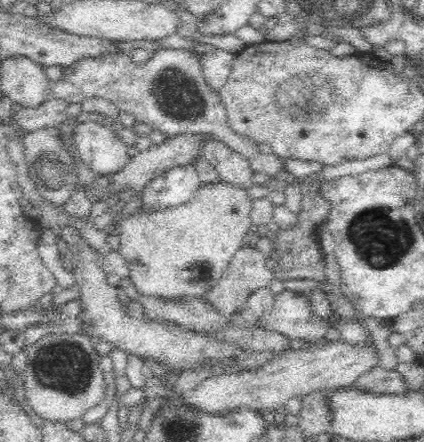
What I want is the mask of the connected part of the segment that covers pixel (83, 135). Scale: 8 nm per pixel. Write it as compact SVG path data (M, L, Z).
M95 120L79 122L73 133L78 153L99 177L117 173L131 159L129 147L105 124Z

